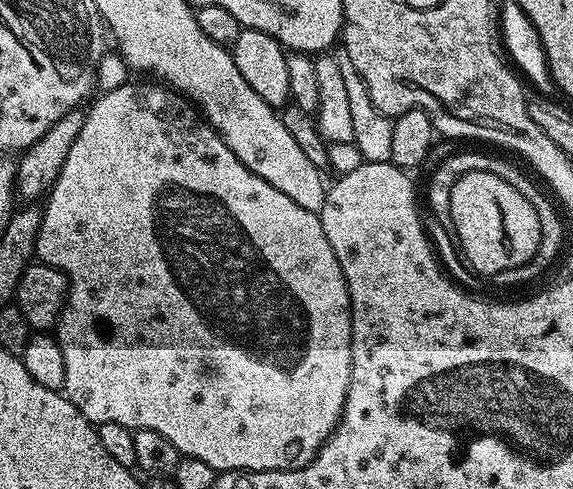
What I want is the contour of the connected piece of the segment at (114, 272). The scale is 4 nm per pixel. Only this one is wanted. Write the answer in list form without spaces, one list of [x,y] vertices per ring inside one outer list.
[[[131,83],[109,90],[102,95],[96,96],[90,102],[91,110],[86,110],[84,126],[77,135],[76,142],[69,150],[68,158],[61,167],[60,175],[46,194],[45,203],[42,206],[42,221],[40,231],[36,237],[35,254],[42,264],[51,265],[60,269],[67,277],[69,288],[65,298],[63,312],[60,313],[57,322],[57,340],[61,347],[61,355],[65,355],[65,383],[62,392],[67,400],[77,407],[79,417],[82,420],[92,421],[96,426],[101,423],[121,423],[129,430],[148,429],[157,431],[157,435],[165,435],[173,447],[177,447],[180,455],[201,459],[209,463],[217,471],[246,471],[256,473],[266,469],[303,469],[319,454],[323,442],[331,436],[335,426],[339,424],[345,399],[349,391],[349,375],[351,374],[351,296],[347,290],[347,280],[341,271],[341,263],[337,263],[337,255],[333,255],[333,247],[329,247],[329,239],[325,239],[325,231],[319,222],[318,213],[305,211],[305,207],[297,207],[289,195],[277,191],[277,187],[269,187],[265,179],[253,175],[233,151],[220,139],[218,133],[207,124],[206,120],[198,112],[192,113],[159,113],[167,105],[167,97],[159,89],[134,89]]]

